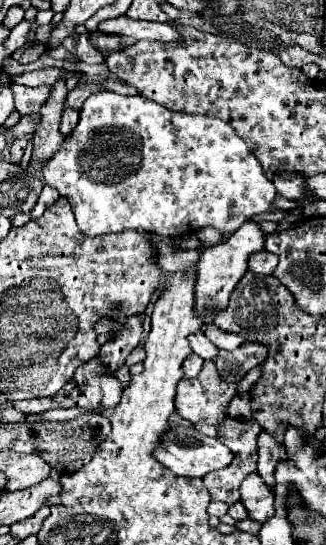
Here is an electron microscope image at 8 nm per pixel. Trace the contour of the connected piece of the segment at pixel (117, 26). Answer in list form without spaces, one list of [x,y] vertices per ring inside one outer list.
[[[119,16],[119,18],[113,18],[113,20],[103,20],[97,30],[103,32],[103,34],[119,34],[119,36],[125,36],[125,38],[131,38],[131,40],[173,42],[173,40],[181,38],[181,34],[169,24],[131,20],[127,16]]]

